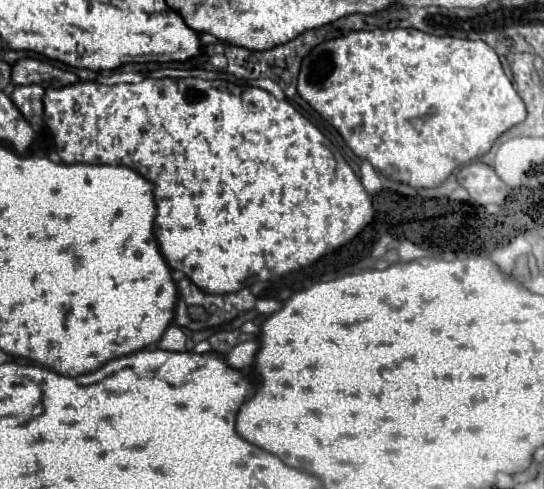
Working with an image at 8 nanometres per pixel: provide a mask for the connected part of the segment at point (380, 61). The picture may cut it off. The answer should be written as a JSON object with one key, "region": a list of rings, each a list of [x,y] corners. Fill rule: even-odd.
{"region":[[[374,29],[374,31],[350,31],[348,35],[324,41],[316,45],[306,59],[302,59],[300,65],[300,75],[298,75],[298,93],[302,99],[306,99],[332,127],[342,135],[346,145],[362,159],[370,161],[374,169],[378,169],[382,175],[386,175],[392,181],[398,183],[408,183],[412,187],[438,187],[442,185],[452,171],[460,169],[462,165],[482,157],[484,153],[490,151],[494,141],[508,131],[512,125],[518,125],[526,119],[526,107],[520,95],[516,93],[512,81],[506,77],[500,59],[496,51],[486,45],[484,41],[468,41],[468,39],[458,39],[458,37],[438,37],[438,35],[428,35],[422,31],[414,29]]]}

